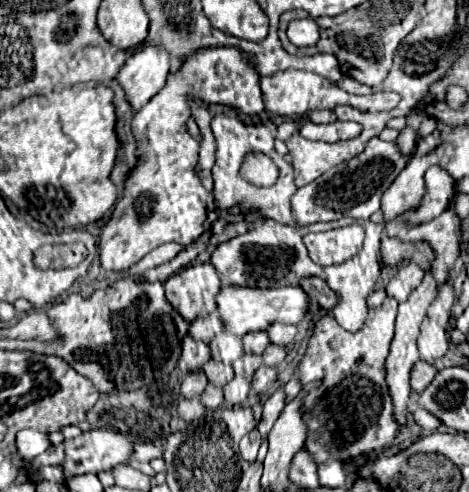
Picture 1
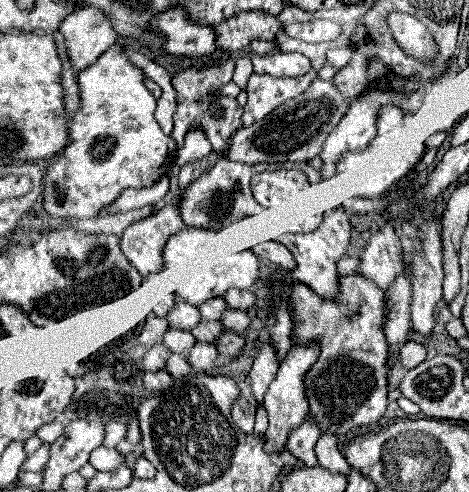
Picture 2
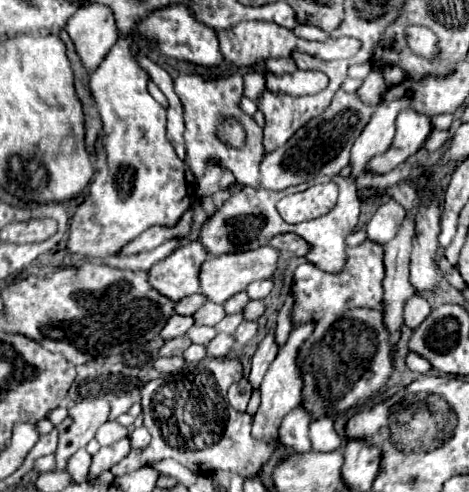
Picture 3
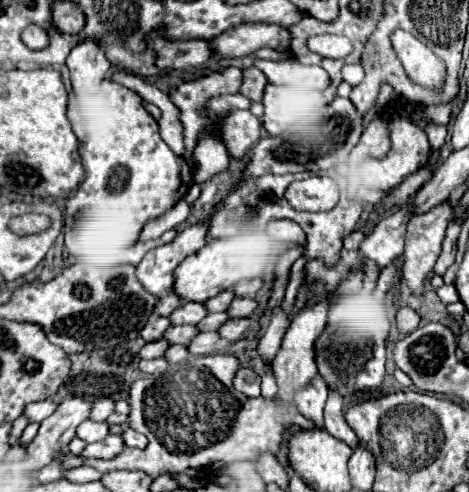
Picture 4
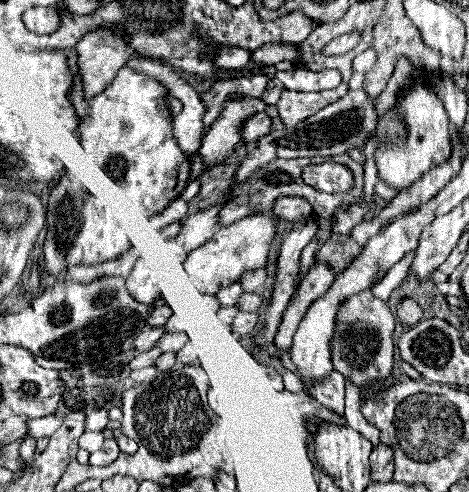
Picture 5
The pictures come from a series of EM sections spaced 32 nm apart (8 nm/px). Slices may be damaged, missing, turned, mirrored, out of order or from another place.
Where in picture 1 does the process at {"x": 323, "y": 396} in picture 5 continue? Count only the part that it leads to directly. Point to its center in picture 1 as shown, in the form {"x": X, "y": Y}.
{"x": 302, "y": 471}

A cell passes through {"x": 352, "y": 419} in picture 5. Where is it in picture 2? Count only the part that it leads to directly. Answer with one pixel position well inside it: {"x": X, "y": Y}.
{"x": 329, "y": 458}

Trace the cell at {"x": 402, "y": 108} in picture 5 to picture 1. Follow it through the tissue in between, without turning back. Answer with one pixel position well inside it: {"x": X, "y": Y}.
{"x": 439, "y": 190}

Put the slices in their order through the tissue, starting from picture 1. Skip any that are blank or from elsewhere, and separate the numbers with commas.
1, 3, 2, 4, 5

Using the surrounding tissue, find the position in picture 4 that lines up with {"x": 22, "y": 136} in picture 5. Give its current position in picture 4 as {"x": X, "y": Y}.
{"x": 38, "y": 149}

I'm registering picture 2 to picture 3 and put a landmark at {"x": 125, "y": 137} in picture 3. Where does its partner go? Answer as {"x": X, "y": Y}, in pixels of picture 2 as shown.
{"x": 111, "y": 116}

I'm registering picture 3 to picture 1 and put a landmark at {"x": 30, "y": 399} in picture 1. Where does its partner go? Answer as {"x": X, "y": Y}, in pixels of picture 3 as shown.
{"x": 11, "y": 387}

